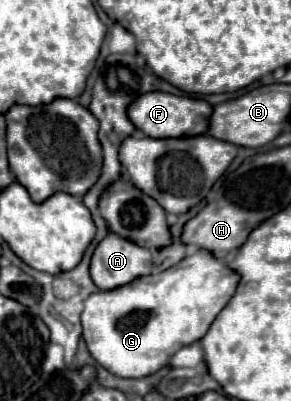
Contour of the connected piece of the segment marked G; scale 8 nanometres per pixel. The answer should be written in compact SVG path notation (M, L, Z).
M198 249L162 273L138 277L114 291L90 295L82 311L82 337L96 363L116 377L148 377L166 367L178 349L206 335L216 315L236 293L238 281L240 275L236 271L208 255L208 251Z

